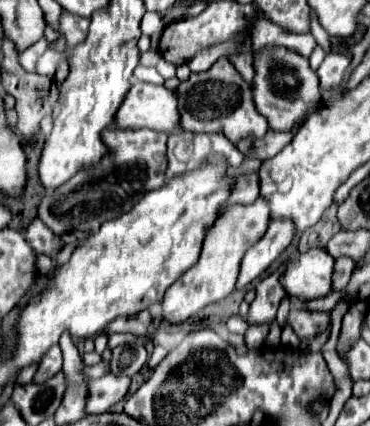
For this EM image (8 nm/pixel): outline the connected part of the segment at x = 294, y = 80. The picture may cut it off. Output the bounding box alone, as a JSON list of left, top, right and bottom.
[251,47,321,131]

